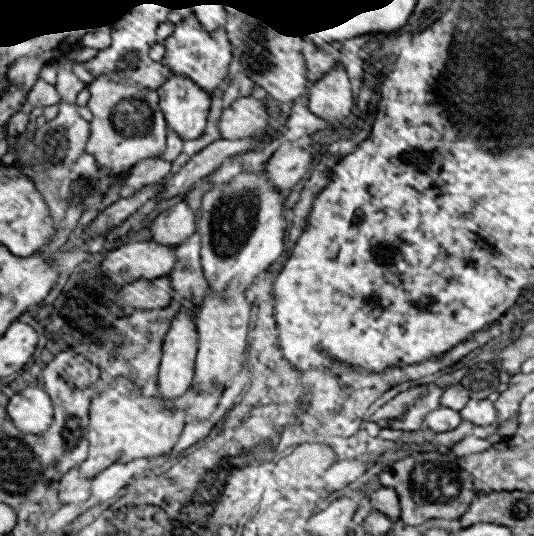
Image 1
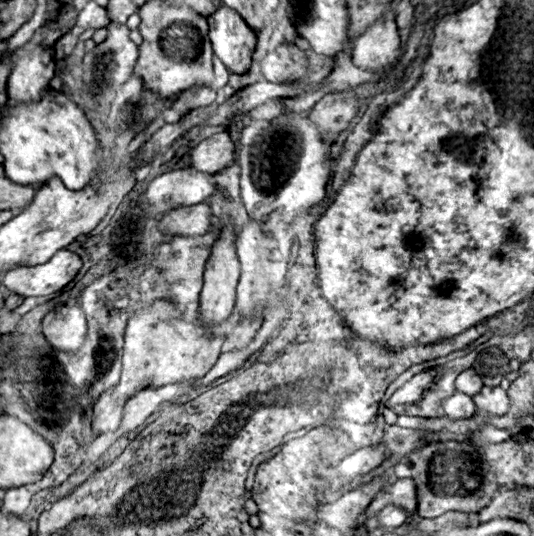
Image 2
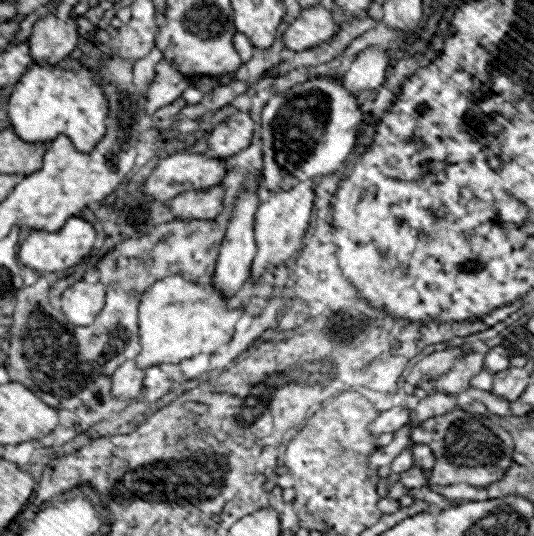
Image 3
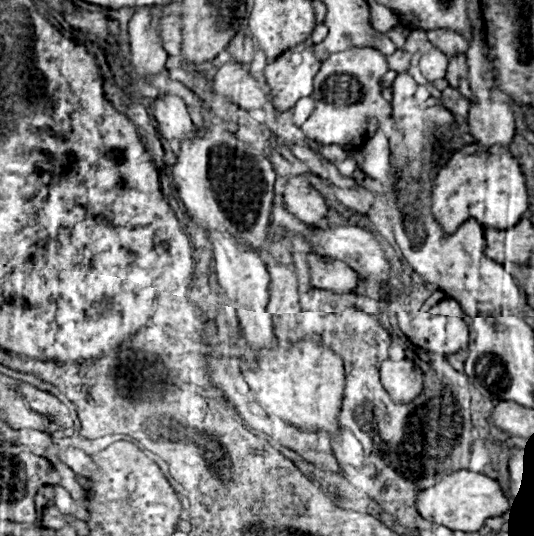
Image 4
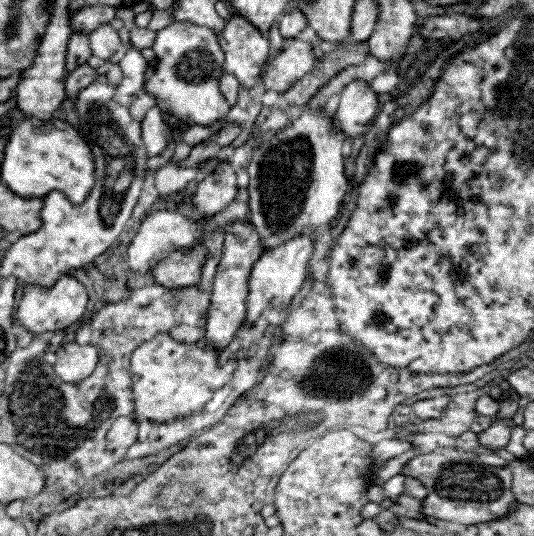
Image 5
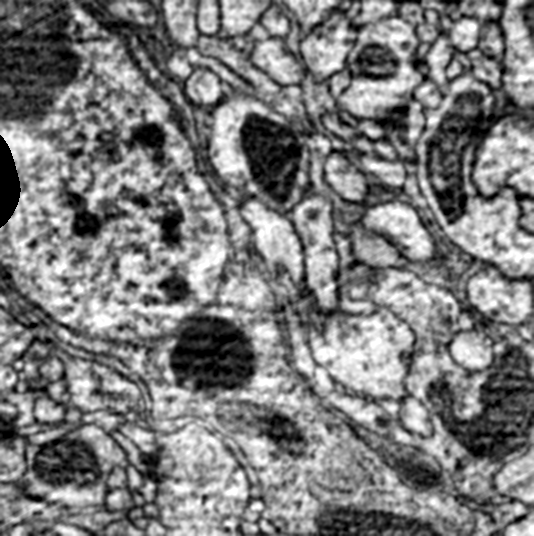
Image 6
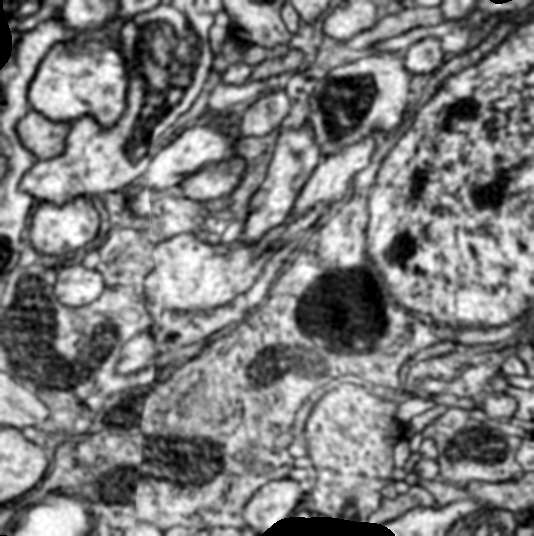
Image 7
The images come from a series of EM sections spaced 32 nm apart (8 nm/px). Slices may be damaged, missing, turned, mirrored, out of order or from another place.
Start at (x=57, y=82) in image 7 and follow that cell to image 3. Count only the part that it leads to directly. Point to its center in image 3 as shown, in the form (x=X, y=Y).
(x=50, y=101)

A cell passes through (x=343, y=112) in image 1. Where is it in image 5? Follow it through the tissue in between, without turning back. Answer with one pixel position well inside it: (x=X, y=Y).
(x=394, y=28)

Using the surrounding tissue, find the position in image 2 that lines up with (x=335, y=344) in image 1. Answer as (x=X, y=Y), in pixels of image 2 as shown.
(x=357, y=321)

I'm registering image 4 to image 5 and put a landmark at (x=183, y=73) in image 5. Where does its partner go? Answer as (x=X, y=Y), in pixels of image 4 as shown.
(x=354, y=95)

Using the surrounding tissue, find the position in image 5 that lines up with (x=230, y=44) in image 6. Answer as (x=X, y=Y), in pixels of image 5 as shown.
(x=334, y=47)

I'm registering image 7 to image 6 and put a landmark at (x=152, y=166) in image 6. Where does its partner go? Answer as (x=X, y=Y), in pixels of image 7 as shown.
(x=449, y=134)

